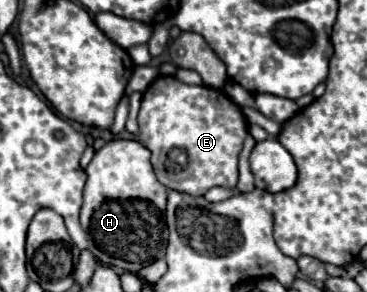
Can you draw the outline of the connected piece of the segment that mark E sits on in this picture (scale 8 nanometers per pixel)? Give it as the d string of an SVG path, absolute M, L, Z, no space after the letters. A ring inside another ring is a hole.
M161 75L157 77L141 99L139 109L139 135L141 141L151 151L151 165L157 179L167 187L179 193L205 195L211 187L235 187L237 185L237 157L247 135L247 119L241 113L241 107L225 95L221 89L211 87L193 87L181 83L177 77Z

